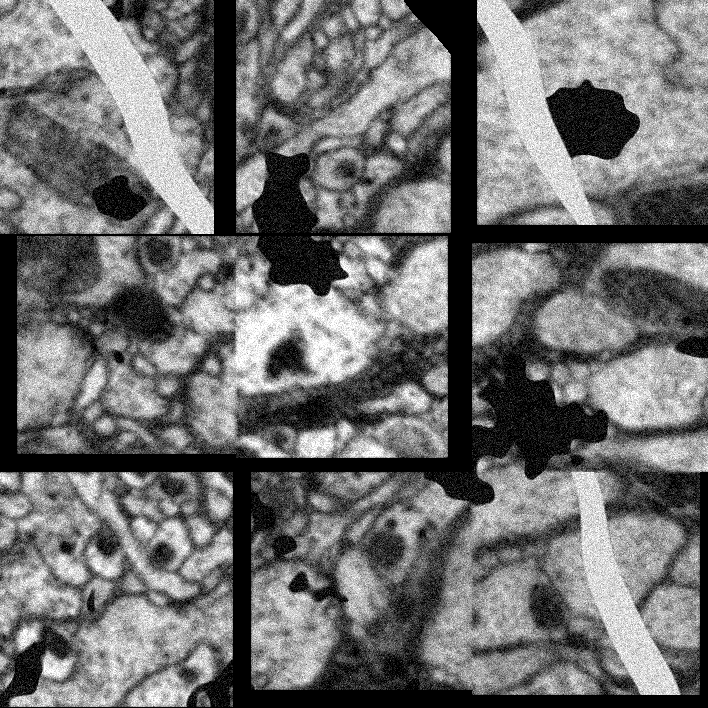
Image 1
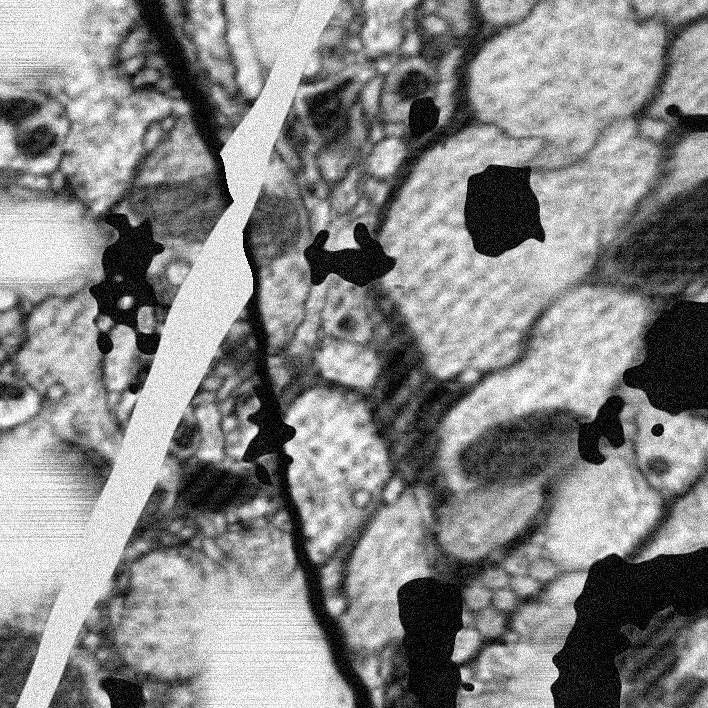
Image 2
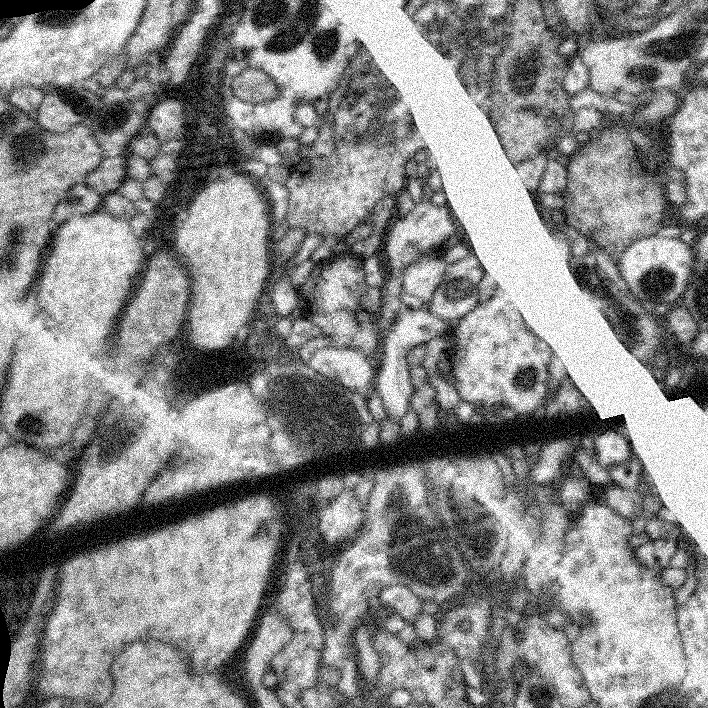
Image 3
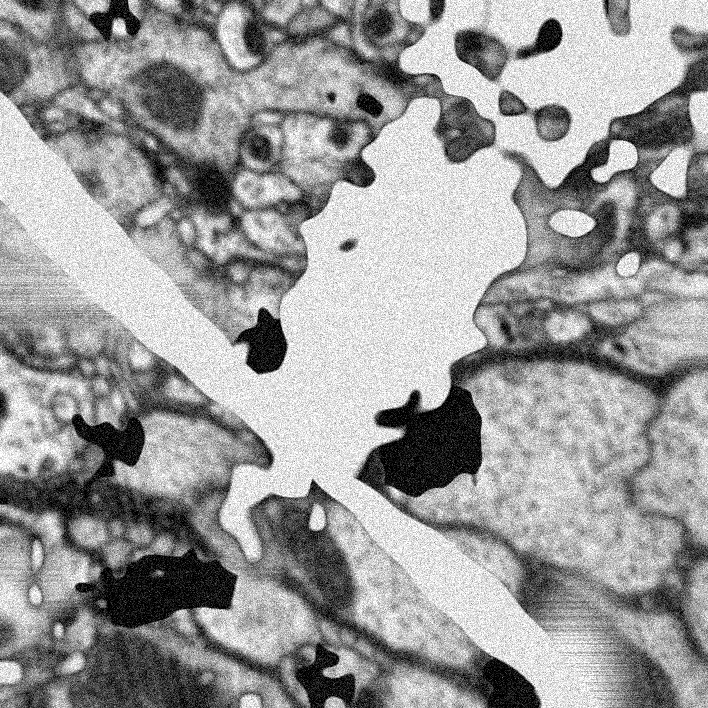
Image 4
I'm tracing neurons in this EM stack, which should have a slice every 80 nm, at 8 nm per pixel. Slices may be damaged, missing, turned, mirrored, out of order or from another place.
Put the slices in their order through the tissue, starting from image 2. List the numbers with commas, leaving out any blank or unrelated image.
2, 1, 4, 3

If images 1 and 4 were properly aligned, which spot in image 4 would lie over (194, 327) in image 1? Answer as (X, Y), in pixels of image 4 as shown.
(245, 229)

